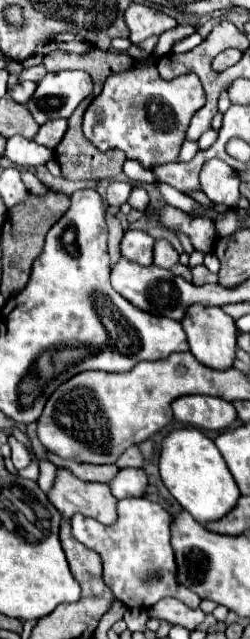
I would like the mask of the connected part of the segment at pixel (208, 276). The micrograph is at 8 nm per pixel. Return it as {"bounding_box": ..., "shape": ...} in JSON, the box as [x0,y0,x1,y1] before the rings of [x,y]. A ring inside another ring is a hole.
{"bounding_box":[192,265,218,285],"shape":[[[204,265],[194,267],[192,275],[194,275],[194,285],[204,285],[204,283],[216,283],[218,281],[218,275],[210,273]]]}

